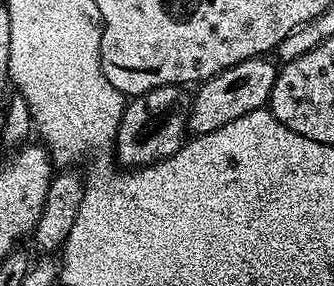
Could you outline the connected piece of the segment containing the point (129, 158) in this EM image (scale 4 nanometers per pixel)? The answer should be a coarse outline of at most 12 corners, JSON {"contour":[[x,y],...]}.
{"contour":[[177,85],[126,102],[122,168],[149,167],[186,142],[191,99]]}

